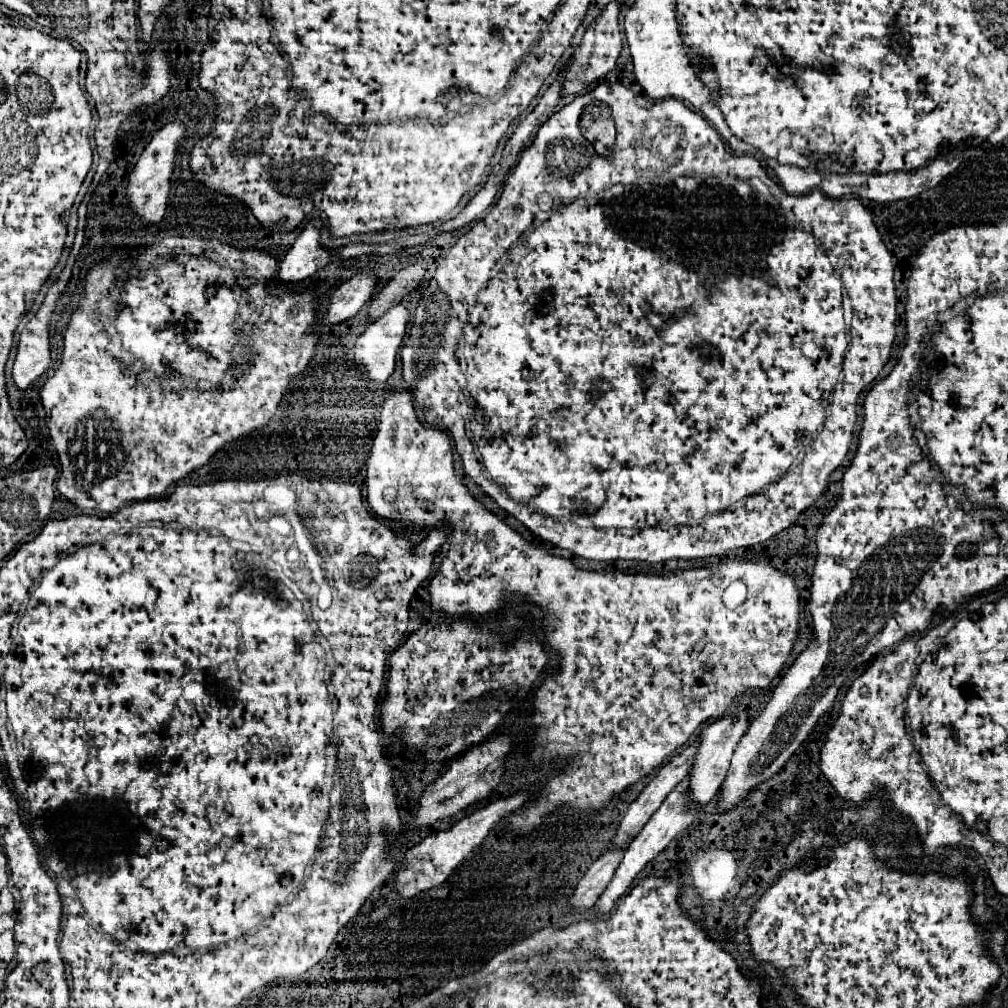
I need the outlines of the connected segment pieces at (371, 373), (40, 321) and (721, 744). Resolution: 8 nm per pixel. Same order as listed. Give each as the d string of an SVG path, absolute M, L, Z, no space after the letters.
M396 304L392 310L388 310L378 322L370 324L356 340L354 346L354 360L360 366L360 370L364 370L368 374L370 380L374 382L386 382L392 372L394 372L394 364L396 364L396 354L400 350L400 344L404 340L404 332L406 332L406 324L408 324L408 310L402 304Z
M77 227L74 243L70 250L66 266L60 274L60 280L48 290L46 300L44 300L44 304L40 306L40 310L38 310L38 314L36 314L36 332L34 332L34 328L28 328L28 330L24 330L22 336L20 336L18 354L16 354L14 370L12 370L12 378L14 378L14 382L16 382L16 386L18 386L20 390L26 390L26 388L28 388L36 378L40 378L40 376L48 370L48 366L50 366L50 316L52 316L52 312L54 312L54 308L56 308L58 298L62 296L62 292L64 292L66 286L68 286L69 280L72 277L72 269L75 265L76 257L79 255L83 245L84 232L82 232L82 230L78 232Z
M742 704L736 706L734 714L726 714L726 718L720 718L702 730L700 742L698 742L698 752L696 752L692 768L688 772L688 780L690 780L688 794L692 796L692 802L696 802L698 808L704 808L714 798L714 794L720 790L720 784L730 768L732 752L746 730L748 730L748 714Z

